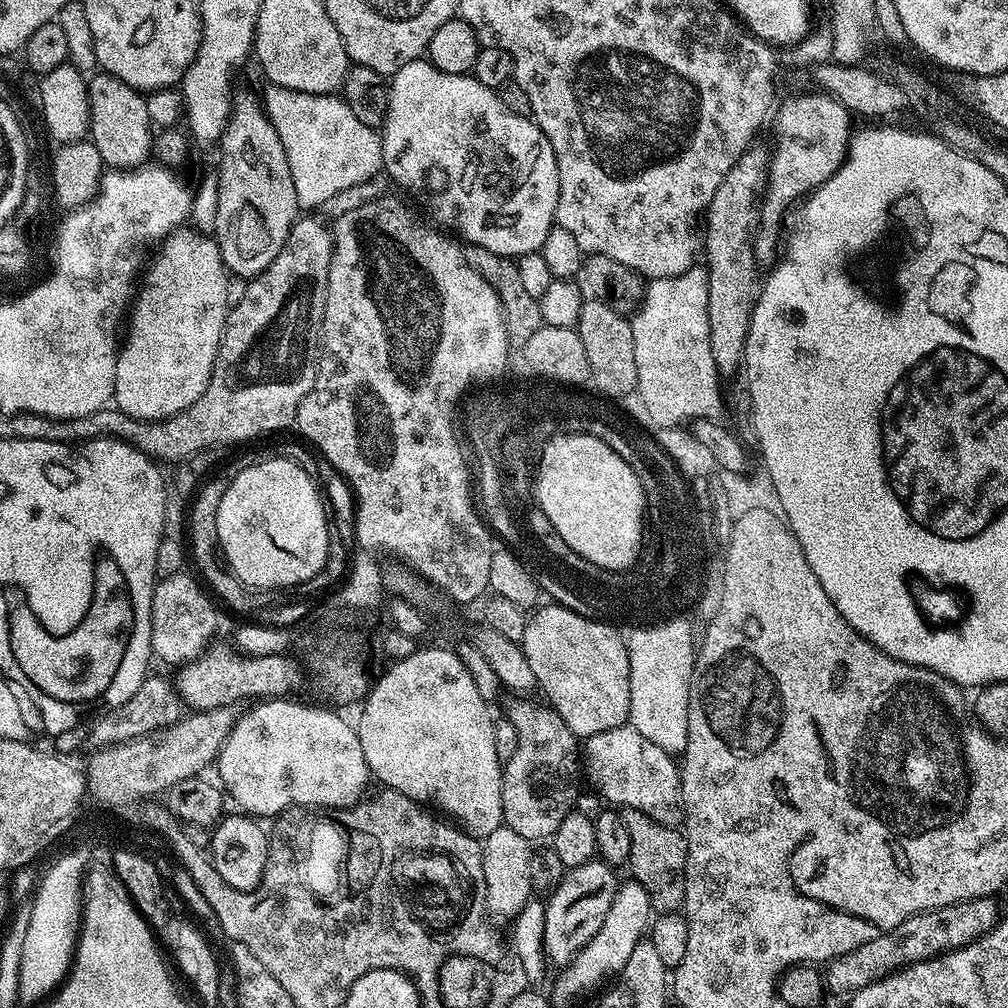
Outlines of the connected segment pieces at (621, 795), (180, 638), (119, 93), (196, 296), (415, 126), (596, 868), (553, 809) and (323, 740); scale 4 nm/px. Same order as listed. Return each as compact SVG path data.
M631 724L587 737L582 746L582 760L585 777L591 782L589 785L607 803L612 802L614 804L611 805L620 808L638 809L660 825L671 828L683 825L684 803L677 761L675 764L671 753L643 737Z
M183 572L156 583L151 604L151 646L153 655L174 667L191 663L207 651L218 626L217 605L205 587Z
M106 71L88 80L88 131L109 169L137 168L153 155L154 125L150 114L146 114L145 97Z
M181 226L162 241L155 256L143 273L130 312L132 329L128 332L128 341L125 344L123 341L116 357L114 404L119 411L136 420L166 420L198 402L212 377L224 333L224 319L228 317L229 310L226 302L229 273L225 269L220 247L211 235L198 232L191 226Z
M427 58L406 62L406 66L402 66L402 70L398 70L390 80L388 114L384 119L380 145L384 155L383 171L388 178L393 183L398 182L402 188L407 186L409 194L416 196L422 207L429 208L433 216L431 219L437 225L445 224L448 228L454 228L457 232L455 235L457 237L465 236L463 239L467 243L486 246L486 250L494 250L494 254L519 258L531 252L539 252L542 242L546 242L546 234L550 234L550 230L556 224L556 207L560 193L558 162L554 158L554 150L550 146L546 134L542 134L540 127L531 119L512 114L500 101L497 89L482 86L482 82L475 80L471 74L459 76L439 72Z
M597 858L577 868L567 869L560 885L552 889L544 905L544 954L551 963L552 960L558 964L557 966L571 963L575 956L598 934L622 883L621 877L616 877L616 872L617 869L613 865Z
M526 698L517 699L515 703L506 712L506 719L514 722L518 730L518 750L514 750L514 758L502 768L504 824L531 842L544 842L556 833L562 818L573 811L576 796L582 791L578 738L551 707L538 708Z
M268 698L263 702L257 703L248 713L237 715L236 724L230 730L230 734L225 738L224 744L220 747L219 755L214 761L214 768L220 771L218 777L219 783L222 785L223 791L226 793L227 799L232 800L237 804L241 813L247 814L253 818L275 818L280 812L286 811L292 805L311 806L316 810L323 810L322 808L332 808L331 810L339 810L342 808L351 807L357 803L365 795L364 787L370 781L370 773L368 771L368 763L362 754L362 742L360 741L360 733L355 727L352 728L339 716L336 712L328 706L318 706L322 708L315 708L312 704L299 704L296 698Z

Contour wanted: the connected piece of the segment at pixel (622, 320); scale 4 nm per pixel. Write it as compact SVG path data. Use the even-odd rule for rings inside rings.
M588 298L578 314L575 330L582 338L586 362L590 362L591 387L604 398L633 395L638 382L638 362L634 362L634 330L631 319L606 302Z

